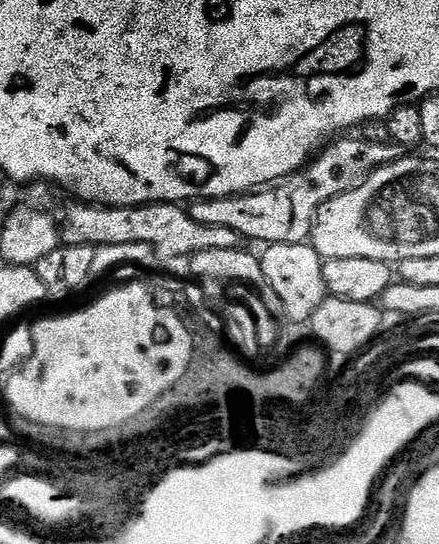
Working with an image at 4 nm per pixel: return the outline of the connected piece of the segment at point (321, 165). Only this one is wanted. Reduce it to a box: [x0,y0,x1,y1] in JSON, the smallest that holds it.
[189,136,405,244]

